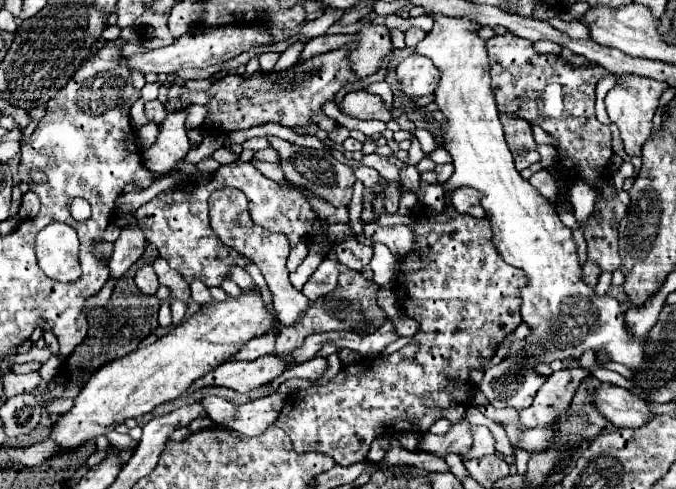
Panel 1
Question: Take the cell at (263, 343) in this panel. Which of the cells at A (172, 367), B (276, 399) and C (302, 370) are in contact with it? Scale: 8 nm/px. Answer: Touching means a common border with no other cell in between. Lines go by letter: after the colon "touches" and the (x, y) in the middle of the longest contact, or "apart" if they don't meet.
A: touches (246, 343)
B: apart
C: apart

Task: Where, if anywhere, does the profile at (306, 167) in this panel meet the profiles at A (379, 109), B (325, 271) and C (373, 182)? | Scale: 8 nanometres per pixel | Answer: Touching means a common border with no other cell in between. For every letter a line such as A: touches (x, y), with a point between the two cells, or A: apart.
A: apart
B: apart
C: touches (354, 174)

